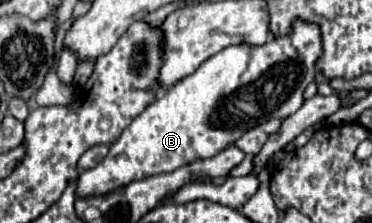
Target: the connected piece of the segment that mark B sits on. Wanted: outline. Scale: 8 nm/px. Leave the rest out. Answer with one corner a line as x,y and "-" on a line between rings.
296,20
290,34
274,36
262,46
234,44
218,54
210,56
194,74
178,80
174,86
161,87
156,100
132,120
122,136
110,146
108,156
94,168
84,170
78,178
76,196
102,196
132,180
142,180
154,174
174,172
194,160
206,160
232,146
244,132
256,124
264,124
272,118
286,118
304,104
304,90
316,76
316,62
322,56
320,26
306,20

